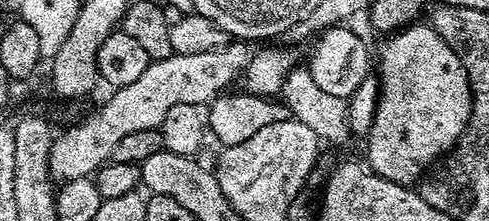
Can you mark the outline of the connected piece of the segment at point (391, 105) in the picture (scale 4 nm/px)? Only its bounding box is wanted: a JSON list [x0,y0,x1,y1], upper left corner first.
[365,21,471,185]

